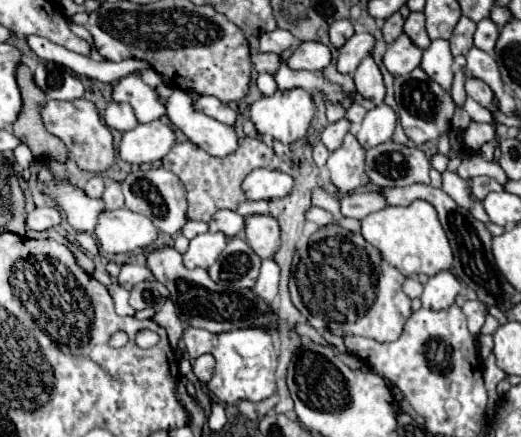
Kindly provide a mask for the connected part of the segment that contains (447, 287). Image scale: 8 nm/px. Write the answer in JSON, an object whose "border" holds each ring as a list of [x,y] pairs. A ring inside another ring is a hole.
{"border":[[[444,271],[428,279],[420,301],[422,301],[422,307],[440,311],[440,309],[448,309],[450,305],[454,305],[454,299],[460,291],[462,291],[462,285],[458,283],[458,279],[450,271]]]}

